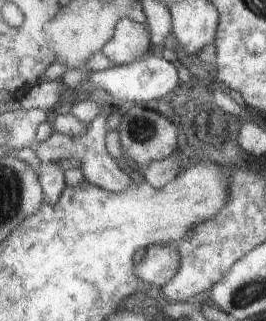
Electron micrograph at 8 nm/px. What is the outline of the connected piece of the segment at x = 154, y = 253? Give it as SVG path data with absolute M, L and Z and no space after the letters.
M150 246L145 258L133 265L143 287L165 286L178 271L180 256L177 246Z

